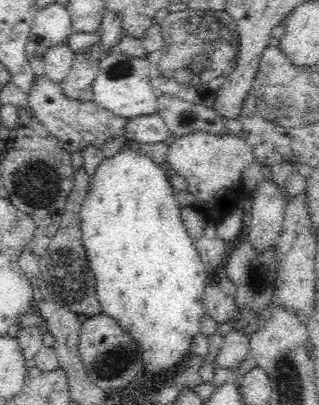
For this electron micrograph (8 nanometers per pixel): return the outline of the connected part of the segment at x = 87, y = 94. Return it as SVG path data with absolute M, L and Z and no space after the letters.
M89 47L74 53L71 71L62 81L64 92L79 101L91 101L93 99L92 85L100 70L102 59L93 60L89 53L91 53Z

